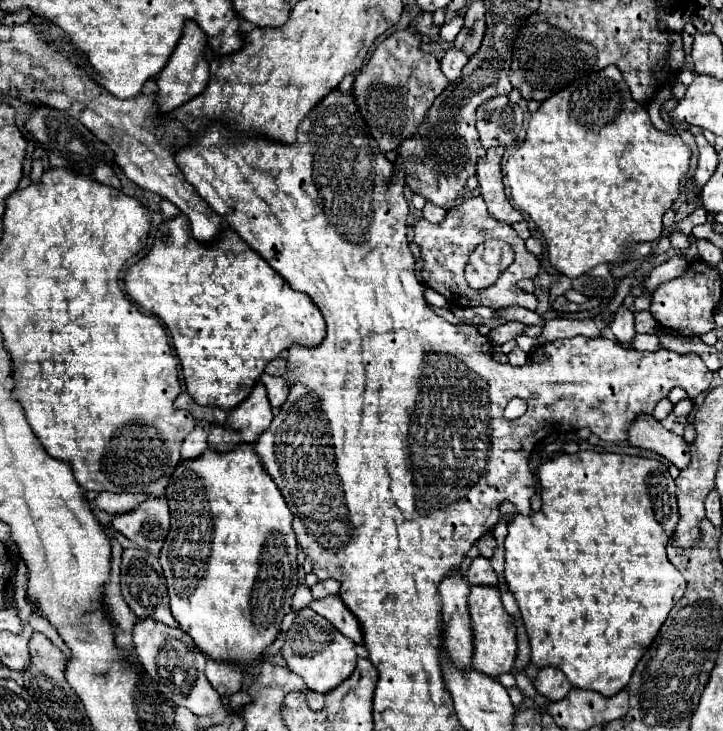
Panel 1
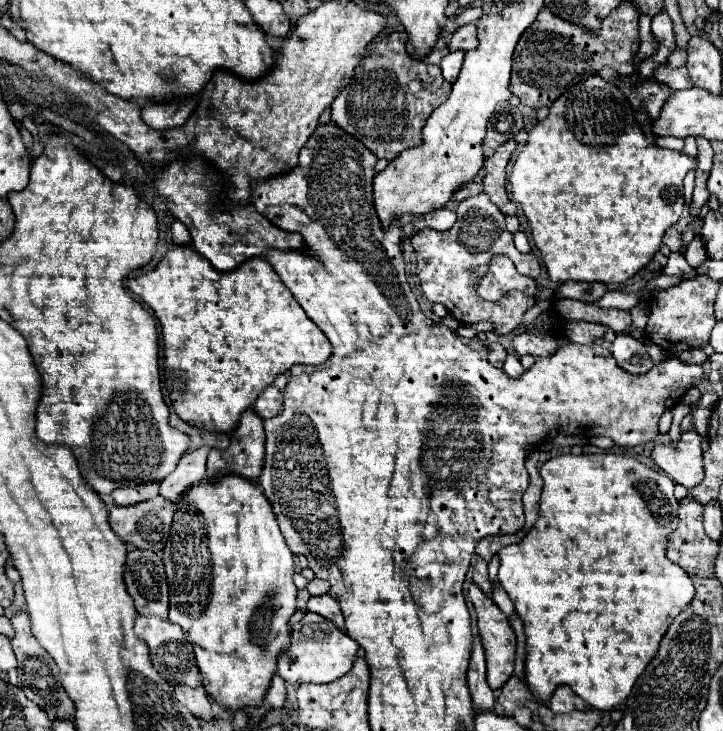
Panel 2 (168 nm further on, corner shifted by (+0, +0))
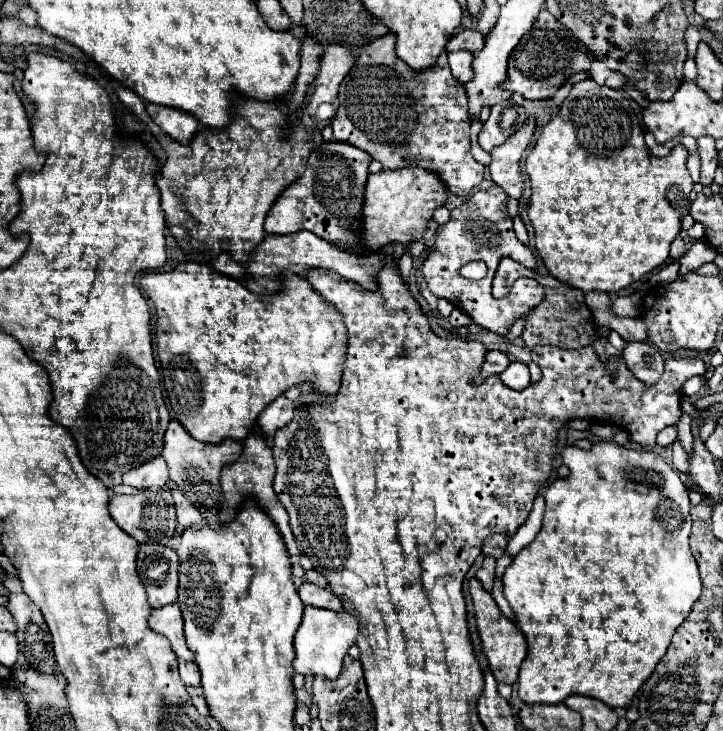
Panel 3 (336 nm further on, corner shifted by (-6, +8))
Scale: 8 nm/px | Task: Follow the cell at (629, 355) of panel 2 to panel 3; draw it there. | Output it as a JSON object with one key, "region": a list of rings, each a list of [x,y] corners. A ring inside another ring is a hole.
{"region":[[[625,342],[621,356],[635,378],[643,380],[645,384],[655,384],[663,374],[663,356],[659,350],[653,348],[653,344]]]}

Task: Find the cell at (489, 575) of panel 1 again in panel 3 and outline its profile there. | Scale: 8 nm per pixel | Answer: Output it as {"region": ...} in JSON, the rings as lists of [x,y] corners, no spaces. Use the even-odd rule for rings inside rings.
{"region":[[[485,556],[481,568],[477,570],[475,576],[477,576],[477,580],[483,584],[485,590],[491,590],[491,588],[493,588],[493,580],[495,580],[495,558]]]}

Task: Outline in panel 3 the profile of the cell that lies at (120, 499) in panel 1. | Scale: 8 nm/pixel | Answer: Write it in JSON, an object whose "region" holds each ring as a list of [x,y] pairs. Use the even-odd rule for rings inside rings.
{"region":[[[159,456],[159,460],[141,464],[139,468],[135,468],[135,470],[127,472],[127,476],[123,476],[123,484],[133,486],[133,488],[145,488],[145,490],[163,488],[167,482],[169,482],[169,472],[167,472],[167,464],[165,464],[163,456]]]}

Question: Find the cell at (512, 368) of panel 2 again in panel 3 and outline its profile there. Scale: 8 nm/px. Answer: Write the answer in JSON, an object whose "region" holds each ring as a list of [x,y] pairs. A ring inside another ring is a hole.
{"region":[[[511,362],[505,372],[501,372],[503,384],[507,384],[513,390],[523,390],[531,382],[529,378],[529,368],[523,362]]]}

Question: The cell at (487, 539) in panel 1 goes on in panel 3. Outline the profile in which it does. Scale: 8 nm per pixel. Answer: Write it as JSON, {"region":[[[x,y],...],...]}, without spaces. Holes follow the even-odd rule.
{"region":[[[493,534],[485,540],[483,544],[483,554],[489,554],[493,558],[499,558],[505,554],[505,546],[507,546],[507,534]]]}

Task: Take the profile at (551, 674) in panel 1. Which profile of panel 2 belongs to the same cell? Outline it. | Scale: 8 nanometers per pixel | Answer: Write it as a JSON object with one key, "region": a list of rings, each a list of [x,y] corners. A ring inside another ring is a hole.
{"region":[[[565,686],[565,688],[555,690],[555,694],[549,700],[549,708],[557,714],[567,714],[573,710],[589,710],[591,706],[585,704],[569,686]]]}

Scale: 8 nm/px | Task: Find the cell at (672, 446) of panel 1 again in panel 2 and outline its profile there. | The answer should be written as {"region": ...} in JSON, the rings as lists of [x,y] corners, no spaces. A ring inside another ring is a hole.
{"region":[[[695,428],[681,434],[677,444],[663,444],[653,450],[653,462],[677,484],[695,488],[703,478],[703,456],[701,456],[701,436]]]}

